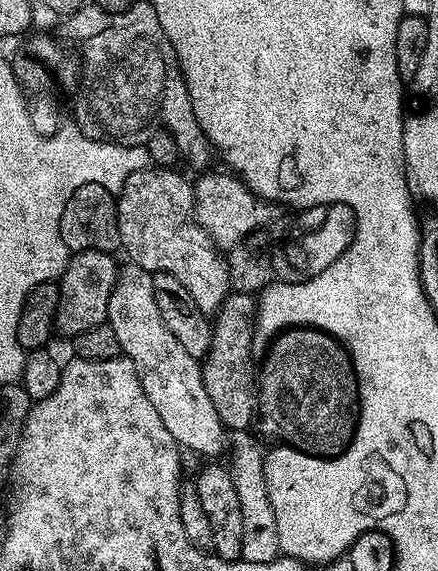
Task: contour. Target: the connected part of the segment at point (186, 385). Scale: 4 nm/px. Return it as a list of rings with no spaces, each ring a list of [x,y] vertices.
[[[127,264],[120,269],[119,279],[115,281],[113,288],[113,296],[109,298],[109,312],[107,313],[107,322],[113,328],[113,332],[117,332],[117,340],[119,341],[120,351],[139,369],[139,379],[145,388],[145,396],[149,396],[149,404],[153,404],[153,408],[157,408],[157,416],[161,416],[161,424],[165,424],[165,428],[169,428],[169,436],[173,436],[173,440],[178,442],[184,451],[196,450],[199,454],[219,454],[229,442],[229,434],[225,429],[223,421],[217,416],[217,408],[213,408],[213,400],[209,400],[209,392],[205,392],[205,384],[203,383],[203,372],[200,363],[193,356],[189,356],[189,352],[185,352],[185,348],[181,348],[181,344],[177,344],[177,336],[173,336],[173,332],[169,332],[169,328],[165,328],[165,320],[161,320],[161,308],[157,308],[157,300],[155,299],[155,289],[153,288],[153,275],[150,270],[143,270],[140,266]]]

